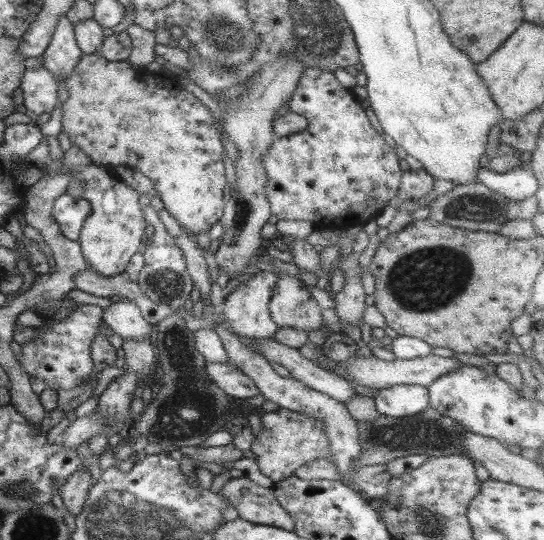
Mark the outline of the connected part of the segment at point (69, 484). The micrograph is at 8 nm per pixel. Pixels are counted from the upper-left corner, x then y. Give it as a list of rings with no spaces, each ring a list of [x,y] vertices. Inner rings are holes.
[[[78,470],[72,473],[61,486],[62,500],[72,515],[76,516],[80,513],[95,478],[90,470]]]

